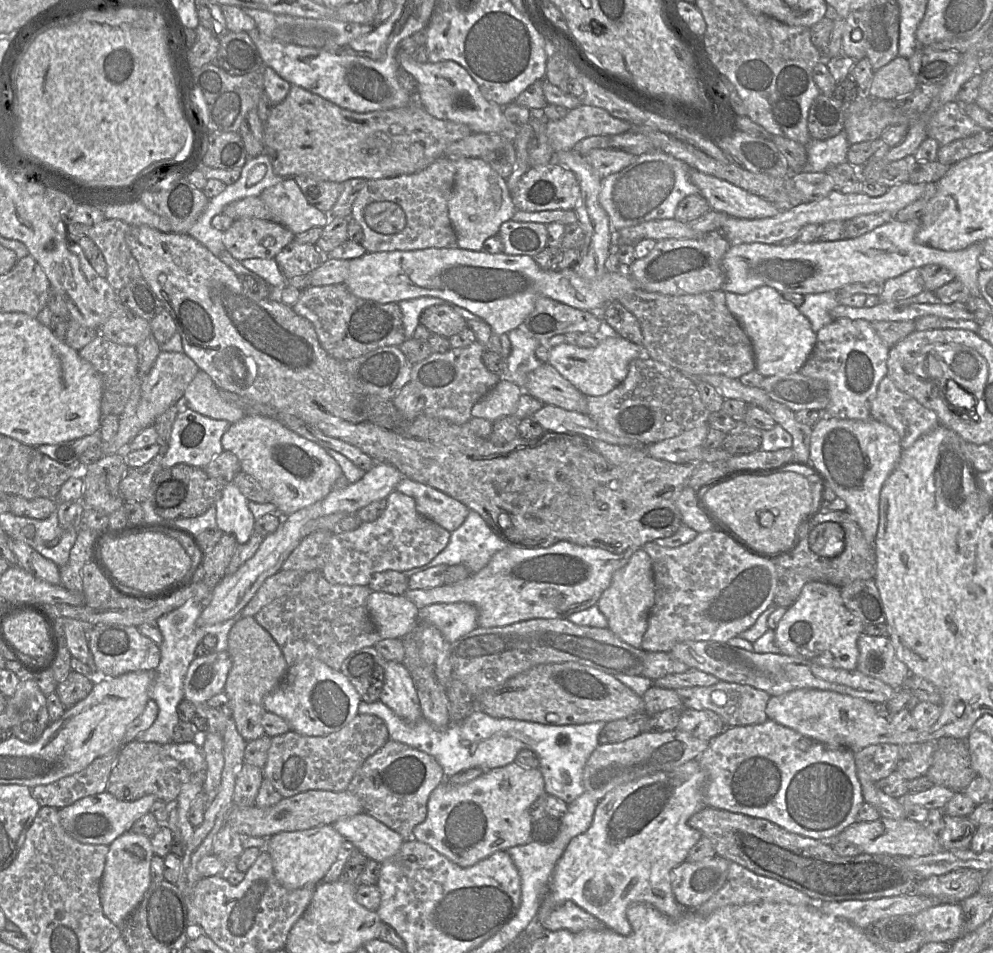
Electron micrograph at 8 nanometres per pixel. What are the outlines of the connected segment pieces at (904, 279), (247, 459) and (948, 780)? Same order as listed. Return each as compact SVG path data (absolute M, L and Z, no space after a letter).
M913 268L900 276L886 280L879 294L881 302L891 302L915 296L924 290L921 268Z
M245 415L230 425L221 438L221 444L224 450L230 451L238 457L241 471L253 477L269 492L271 503L277 507L279 514L291 515L323 499L332 491L332 486L337 478L343 474L339 464L327 453L325 448L299 436L269 417Z
M943 736L936 740L932 764L925 775L928 776L934 785L947 787L956 793L963 791L977 776L972 765L967 741L950 736Z

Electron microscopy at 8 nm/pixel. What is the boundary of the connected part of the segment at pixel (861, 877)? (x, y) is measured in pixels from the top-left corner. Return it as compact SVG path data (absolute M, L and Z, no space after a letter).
M703 807L690 817L688 823L711 841L716 856L824 902L869 900L911 894L921 880L901 863L902 857L865 852L842 857L834 851L830 841L789 832L762 818Z

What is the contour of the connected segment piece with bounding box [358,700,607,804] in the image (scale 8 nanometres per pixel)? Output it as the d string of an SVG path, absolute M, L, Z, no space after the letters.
M380 700L373 703L361 701L358 714L371 714L381 718L388 729L389 739L406 744L431 755L442 767L445 778L470 768L484 771L515 762L522 749L533 751L539 758L539 770L544 778L545 793L560 798L566 804L573 802L584 791L582 776L584 766L598 746L599 733L607 722L597 721L580 725L543 725L536 722L494 718L474 710L460 723L436 728L421 717L414 723L398 717Z

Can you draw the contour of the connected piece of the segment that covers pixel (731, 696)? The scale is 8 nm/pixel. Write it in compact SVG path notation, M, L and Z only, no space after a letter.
M719 681L712 686L685 687L675 691L683 709L711 710L721 717L726 727L761 724L768 720L766 706L771 695L750 685Z

